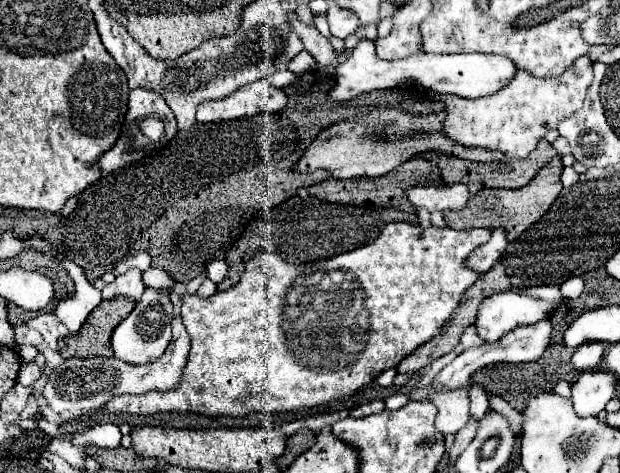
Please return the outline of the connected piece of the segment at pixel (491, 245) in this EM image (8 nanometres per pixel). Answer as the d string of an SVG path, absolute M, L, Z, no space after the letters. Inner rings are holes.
M493 230L491 240L483 248L477 248L469 256L469 266L475 268L477 272L491 270L499 262L499 258L503 258L503 252L507 250L507 244L509 244L509 240L507 240L505 230Z

